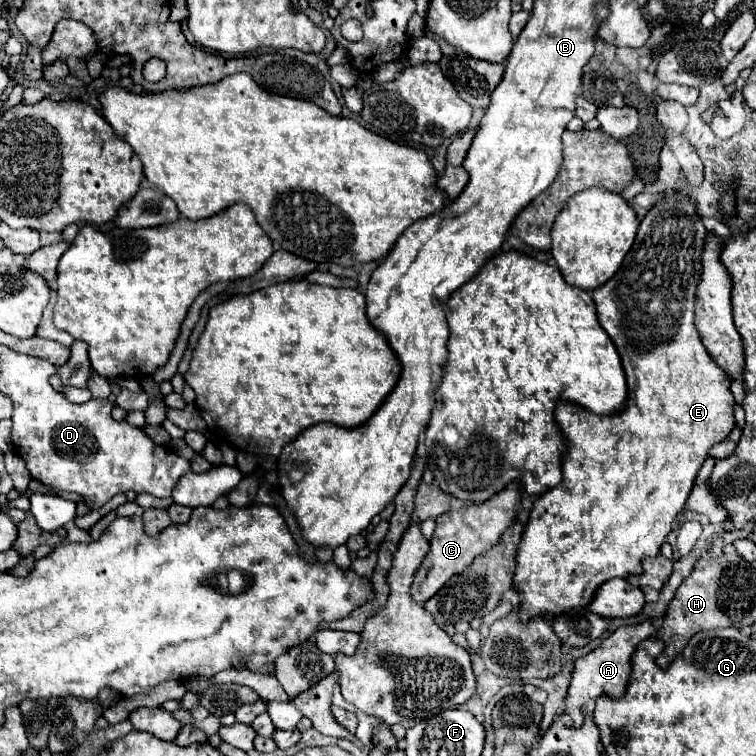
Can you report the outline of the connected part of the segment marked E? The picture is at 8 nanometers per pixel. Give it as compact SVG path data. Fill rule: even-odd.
M673 194L671 198L659 198L657 204L647 212L647 216L641 220L635 244L631 246L631 250L627 252L619 272L603 286L599 286L593 292L593 300L597 304L597 316L599 316L599 324L603 326L603 330L609 334L609 338L613 340L621 362L623 362L623 370L625 370L625 378L627 378L627 402L623 406L623 410L615 412L615 414L595 414L587 408L581 408L577 404L571 402L557 402L555 406L555 420L561 426L565 438L567 438L567 458L563 460L563 480L559 486L539 494L533 502L533 510L529 514L529 522L527 528L521 536L519 542L519 554L517 554L517 572L513 576L515 586L521 592L521 620L531 620L535 616L557 616L563 614L571 608L583 608L589 604L589 598L593 598L595 590L611 580L611 578L625 578L627 574L641 574L641 560L645 556L657 556L659 548L663 544L663 540L667 538L667 534L671 532L671 526L677 518L679 512L683 512L685 502L691 494L691 488L695 484L695 476L701 468L701 464L707 458L707 452L713 444L721 442L727 438L727 434L735 428L735 420L733 420L733 396L729 390L731 380L725 376L723 368L719 368L719 364L709 356L709 352L705 350L701 336L695 328L695 312L693 312L693 304L695 304L695 292L697 292L697 284L701 280L701 254L705 248L705 236L707 236L707 228L701 222L699 216L699 208L697 202L687 198L687 196L677 196Z

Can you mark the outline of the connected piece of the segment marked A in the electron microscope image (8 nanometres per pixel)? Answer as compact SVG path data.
M651 618L643 620L637 626L619 626L593 652L589 652L587 656L575 660L575 670L573 670L573 678L571 678L571 686L569 686L567 708L565 708L565 712L573 718L575 726L583 724L581 706L585 706L589 700L595 700L601 694L609 694L609 696L625 694L625 688L627 688L627 682L629 682L629 674L631 674L631 656L633 656L637 644L641 640L651 638L655 632L657 632L657 624Z

